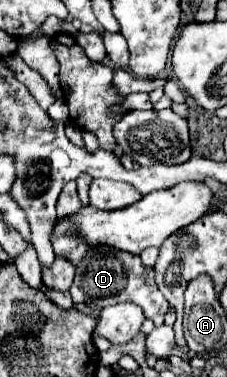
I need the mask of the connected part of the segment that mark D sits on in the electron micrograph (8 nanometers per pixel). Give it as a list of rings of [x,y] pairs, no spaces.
[[[90,246],[86,256],[76,264],[76,278],[70,288],[74,304],[80,302],[92,302],[100,308],[120,304],[120,302],[132,302],[144,310],[144,316],[150,318],[156,326],[164,324],[164,316],[168,312],[166,298],[158,290],[154,282],[154,270],[146,268],[140,260],[140,256],[134,256],[124,250],[116,250],[110,246]]]

